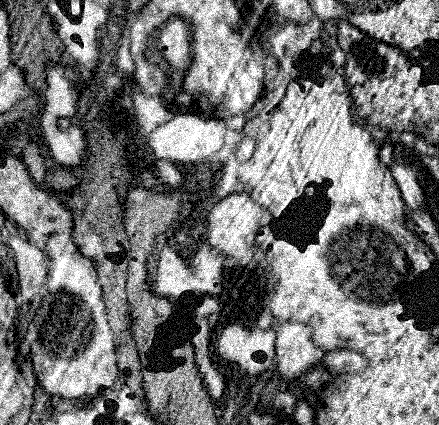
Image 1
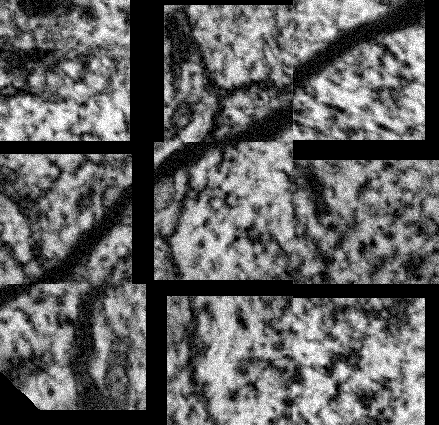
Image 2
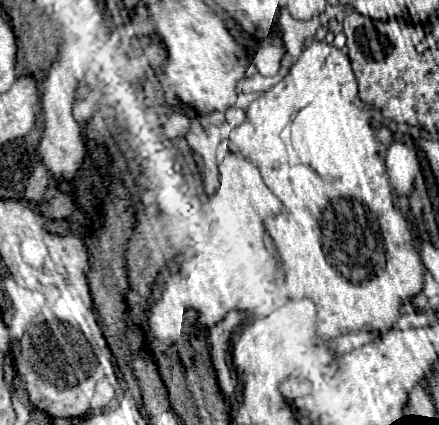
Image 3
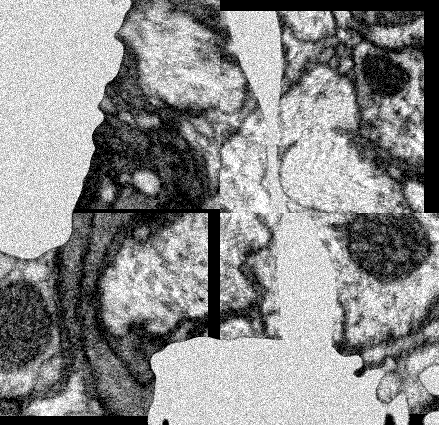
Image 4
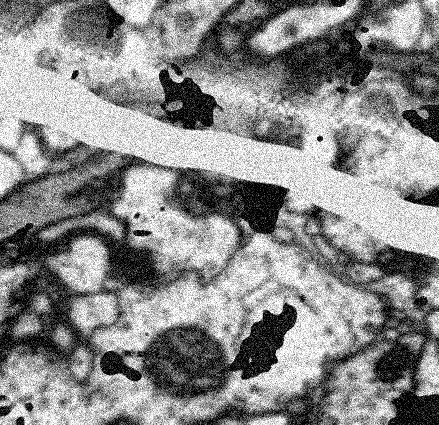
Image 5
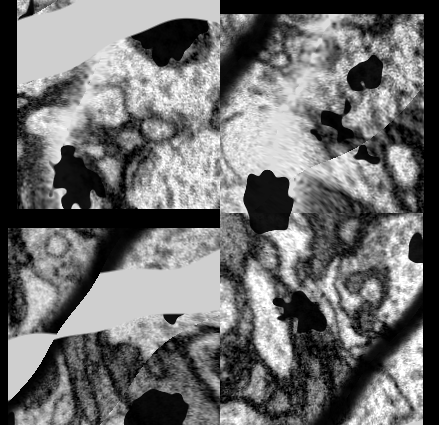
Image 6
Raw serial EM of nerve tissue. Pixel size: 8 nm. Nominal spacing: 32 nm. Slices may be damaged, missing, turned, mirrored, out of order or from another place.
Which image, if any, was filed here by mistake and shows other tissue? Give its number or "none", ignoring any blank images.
2

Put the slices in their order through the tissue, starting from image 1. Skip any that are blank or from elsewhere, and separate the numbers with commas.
1, 5, 6, 3, 4

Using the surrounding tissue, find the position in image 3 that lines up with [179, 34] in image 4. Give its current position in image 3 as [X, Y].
[207, 39]

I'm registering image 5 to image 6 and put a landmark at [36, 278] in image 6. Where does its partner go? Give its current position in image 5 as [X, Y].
[148, 7]

